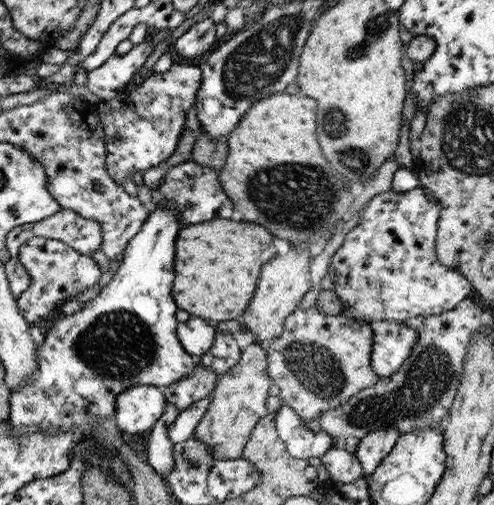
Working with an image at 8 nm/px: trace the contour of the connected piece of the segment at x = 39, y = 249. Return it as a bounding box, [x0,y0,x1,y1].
[18,237,102,324]

